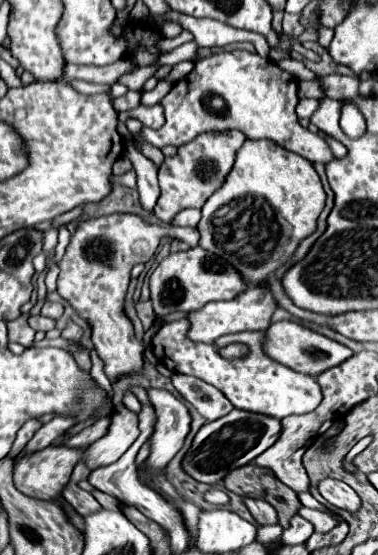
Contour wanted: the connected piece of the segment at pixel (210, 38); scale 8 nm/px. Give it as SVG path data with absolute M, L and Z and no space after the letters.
M182 16L180 24L182 24L182 28L186 28L194 34L194 40L198 46L226 46L232 42L252 42L252 44L256 44L256 52L260 56L269 58L268 40L262 34L238 30L220 20L212 20L212 18Z

